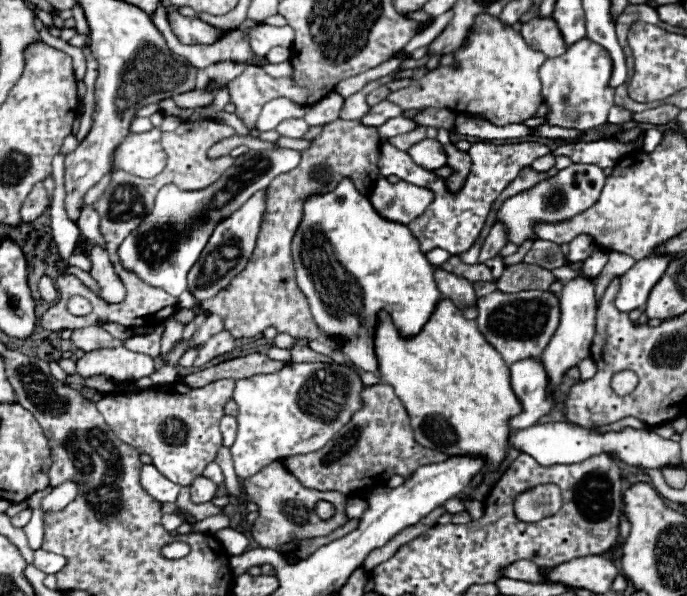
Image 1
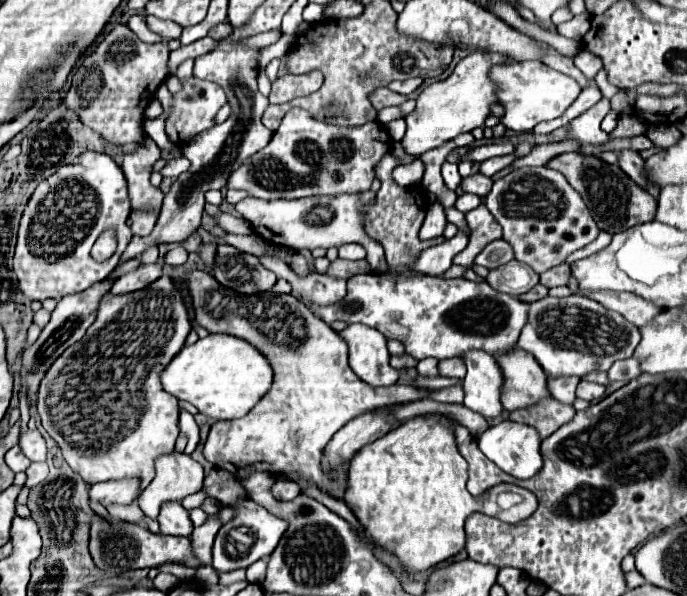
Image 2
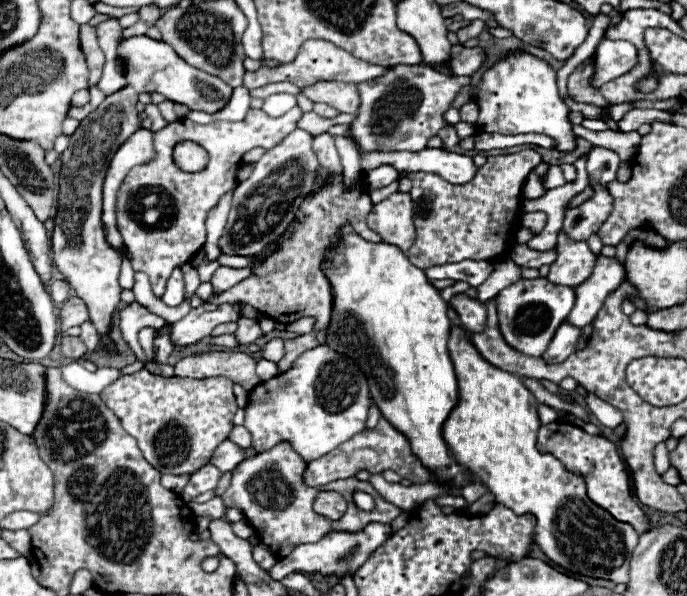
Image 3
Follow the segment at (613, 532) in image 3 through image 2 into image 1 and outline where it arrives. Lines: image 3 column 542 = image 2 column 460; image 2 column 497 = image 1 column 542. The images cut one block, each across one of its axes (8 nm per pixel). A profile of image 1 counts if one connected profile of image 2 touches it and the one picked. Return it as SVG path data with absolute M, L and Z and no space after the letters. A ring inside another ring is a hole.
M544 484L530 492L524 492L516 500L516 517L523 522L534 523L556 514L560 506L562 506L560 488Z

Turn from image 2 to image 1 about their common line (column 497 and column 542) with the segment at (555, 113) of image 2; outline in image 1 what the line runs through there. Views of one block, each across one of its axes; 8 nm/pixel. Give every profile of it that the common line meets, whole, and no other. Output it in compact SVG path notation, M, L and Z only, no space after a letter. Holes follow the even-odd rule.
M584 38L584 40L578 40L576 44L568 46L566 54L562 56L556 56L556 58L548 58L542 68L540 68L540 80L542 80L542 96L544 96L544 102L548 104L548 124L554 124L554 126L562 126L562 128L576 128L576 130L590 130L598 124L606 124L606 118L608 118L608 112L610 108L614 106L614 92L616 88L612 88L608 82L610 82L610 76L612 76L612 58L608 56L608 52Z

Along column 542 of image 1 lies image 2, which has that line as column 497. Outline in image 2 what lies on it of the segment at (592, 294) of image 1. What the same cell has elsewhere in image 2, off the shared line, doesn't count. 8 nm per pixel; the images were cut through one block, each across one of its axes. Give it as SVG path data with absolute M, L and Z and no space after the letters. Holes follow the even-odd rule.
M520 348L504 352L504 356L494 356L500 372L504 376L502 384L502 406L512 412L518 408L528 408L540 398L548 396L544 370Z

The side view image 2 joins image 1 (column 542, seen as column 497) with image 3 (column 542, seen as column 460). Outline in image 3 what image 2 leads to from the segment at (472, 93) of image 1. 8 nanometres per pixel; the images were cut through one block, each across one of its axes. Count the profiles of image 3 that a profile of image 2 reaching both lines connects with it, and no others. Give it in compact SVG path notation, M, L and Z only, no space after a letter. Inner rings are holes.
M512 50L508 54L504 54L502 58L498 58L480 78L480 84L478 84L478 94L476 94L476 104L480 108L480 114L478 114L478 130L480 132L498 132L498 134L528 134L528 132L534 132L534 134L546 134L550 138L556 140L556 148L562 150L562 152L572 152L574 150L574 140L576 136L572 134L572 124L568 122L568 106L560 100L558 96L558 86L556 86L556 70L528 54L528 52L522 52L522 50Z

